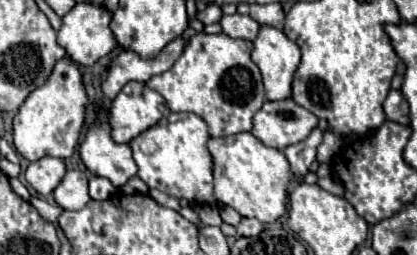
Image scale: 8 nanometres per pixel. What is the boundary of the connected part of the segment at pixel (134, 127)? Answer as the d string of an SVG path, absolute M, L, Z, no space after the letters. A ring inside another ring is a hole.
M127 82L109 108L111 136L115 142L131 142L167 114L171 110L161 94L143 82Z

